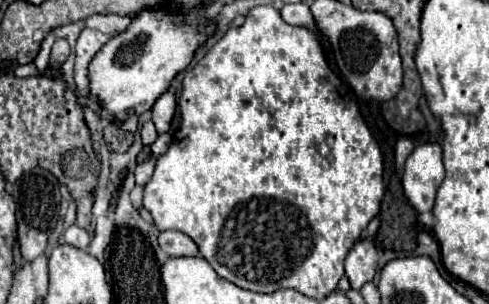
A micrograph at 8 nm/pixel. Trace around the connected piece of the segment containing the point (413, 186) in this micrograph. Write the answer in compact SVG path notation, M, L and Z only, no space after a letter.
M425 143L407 157L401 185L405 197L417 213L427 213L433 209L435 195L443 183L443 177L445 169L439 145Z

